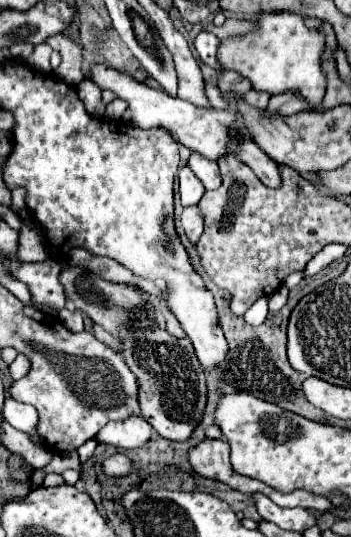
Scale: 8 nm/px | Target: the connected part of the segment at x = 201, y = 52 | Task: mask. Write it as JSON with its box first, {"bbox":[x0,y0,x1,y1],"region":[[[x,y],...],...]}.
{"bbox":[194,33,220,69],"region":[[[200,33],[200,35],[194,39],[194,47],[196,47],[198,57],[200,57],[206,65],[210,65],[212,69],[218,69],[218,63],[216,63],[218,45],[220,45],[220,39],[214,37],[212,33]]]}

